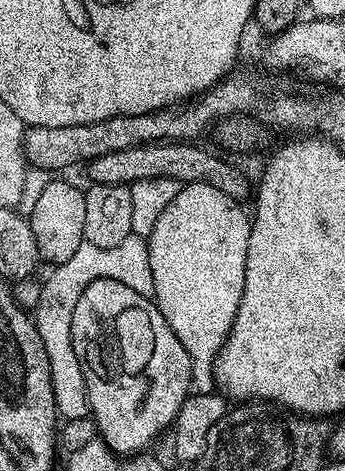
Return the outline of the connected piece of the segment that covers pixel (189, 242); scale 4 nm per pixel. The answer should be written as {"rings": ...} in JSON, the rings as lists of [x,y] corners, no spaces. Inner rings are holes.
{"rings":[[[206,182],[183,184],[176,199],[172,199],[172,203],[168,203],[164,211],[160,211],[156,227],[148,238],[154,284],[152,300],[164,315],[168,327],[172,327],[176,339],[184,343],[184,351],[188,351],[191,394],[215,392],[214,361],[230,334],[236,311],[240,307],[240,299],[244,295],[244,271],[248,259],[251,218],[247,210],[245,213],[241,207],[243,206],[237,200]]]}

